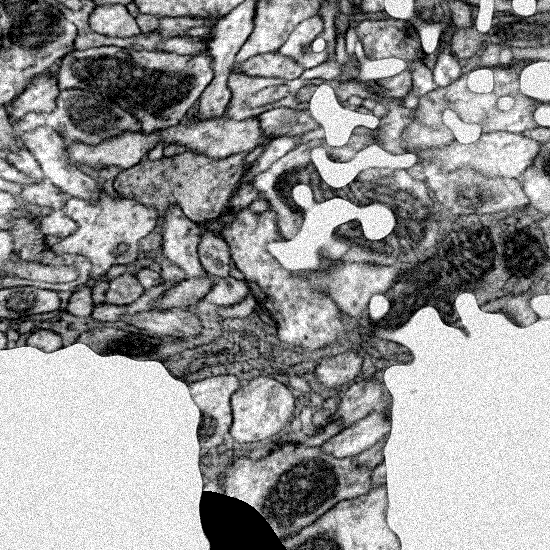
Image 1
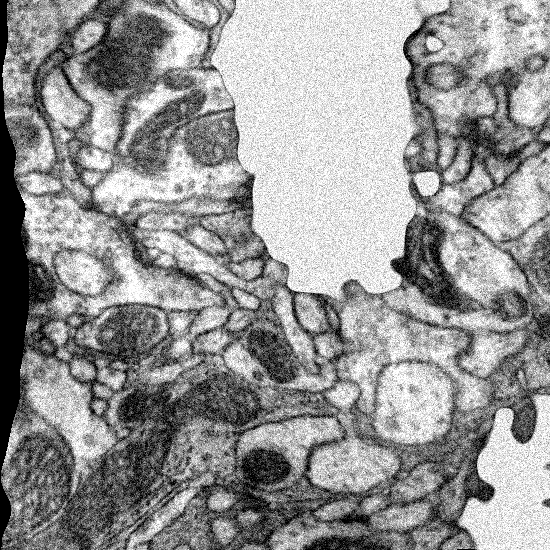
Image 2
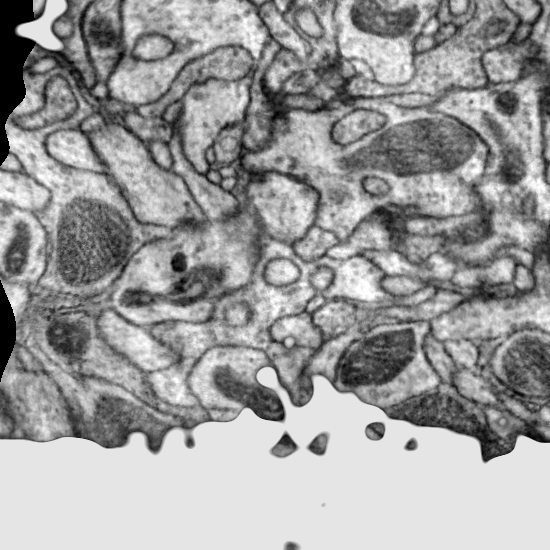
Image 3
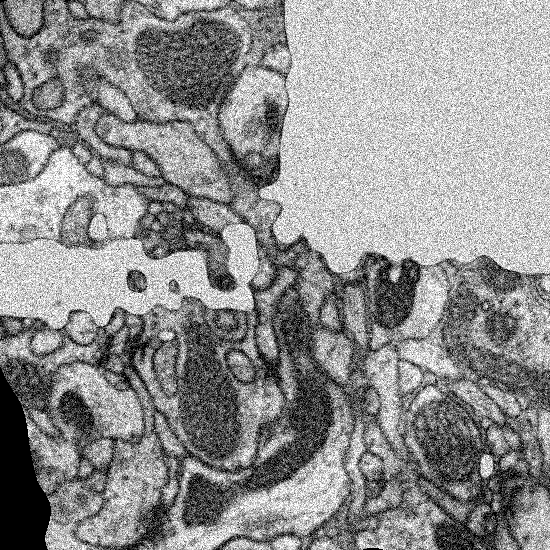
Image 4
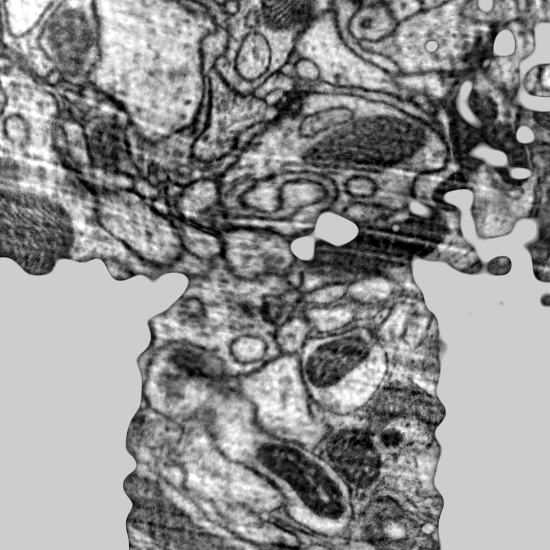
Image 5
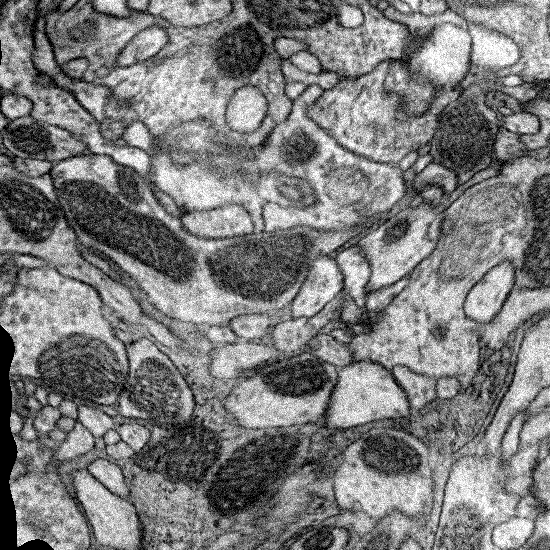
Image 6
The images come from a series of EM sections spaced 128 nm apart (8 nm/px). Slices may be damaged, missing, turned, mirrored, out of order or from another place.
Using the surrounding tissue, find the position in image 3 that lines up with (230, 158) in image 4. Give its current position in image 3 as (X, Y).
(184, 248)

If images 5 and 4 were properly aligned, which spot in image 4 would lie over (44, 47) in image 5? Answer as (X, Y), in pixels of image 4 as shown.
(25, 134)

